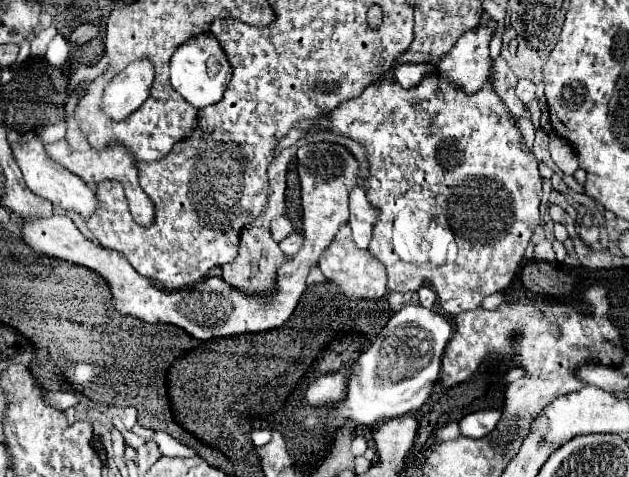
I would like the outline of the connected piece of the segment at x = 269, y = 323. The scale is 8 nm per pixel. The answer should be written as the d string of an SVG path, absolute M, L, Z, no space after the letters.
M307 143L297 151L299 161L299 179L301 179L301 205L303 205L303 235L305 243L301 251L281 269L277 271L277 293L271 297L249 297L237 293L219 277L209 277L203 283L195 283L175 291L163 291L151 285L147 277L139 275L121 253L105 249L87 241L81 231L75 227L71 217L67 215L51 215L39 217L35 221L25 221L23 225L23 241L41 255L63 259L69 263L77 263L97 271L111 287L113 305L123 315L139 317L147 323L171 323L185 329L199 341L207 341L213 337L241 335L241 333L257 333L281 327L289 315L295 311L303 291L309 269L319 261L325 247L333 241L341 225L349 219L349 189L355 189L361 183L359 163L355 155L337 143Z

